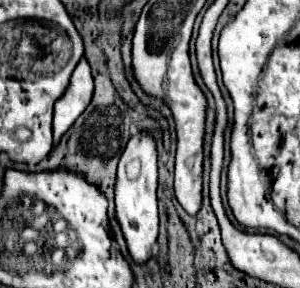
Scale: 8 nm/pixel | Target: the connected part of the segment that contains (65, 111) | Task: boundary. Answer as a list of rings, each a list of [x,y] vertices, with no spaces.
[[[83,57],[71,75],[71,83],[65,95],[55,103],[55,119],[53,119],[55,141],[59,141],[61,135],[65,135],[65,131],[69,131],[69,127],[85,111],[89,99],[93,99],[93,87],[95,85],[91,77],[91,67]]]

